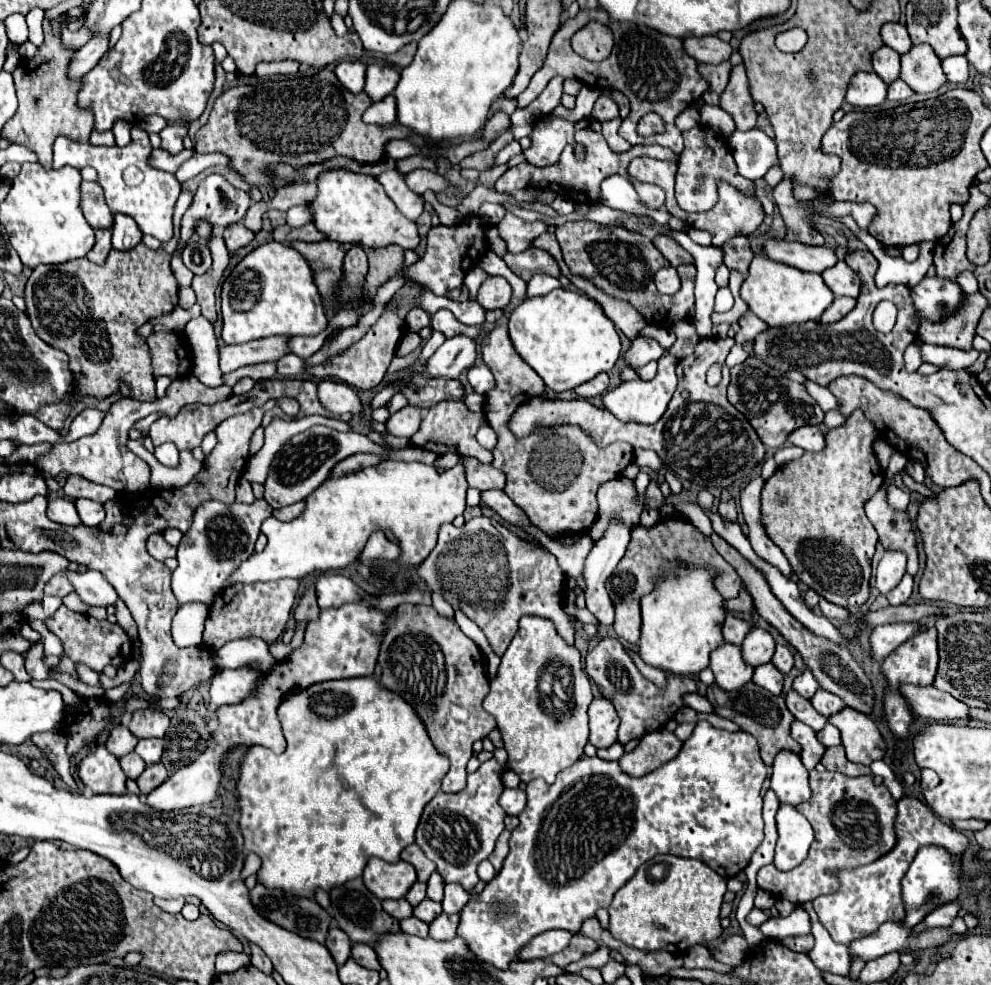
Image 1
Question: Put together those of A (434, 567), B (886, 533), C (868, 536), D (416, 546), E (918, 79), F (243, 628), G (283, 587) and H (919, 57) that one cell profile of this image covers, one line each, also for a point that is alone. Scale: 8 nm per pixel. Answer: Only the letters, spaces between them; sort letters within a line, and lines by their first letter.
A
B
C
D
E H
F G

